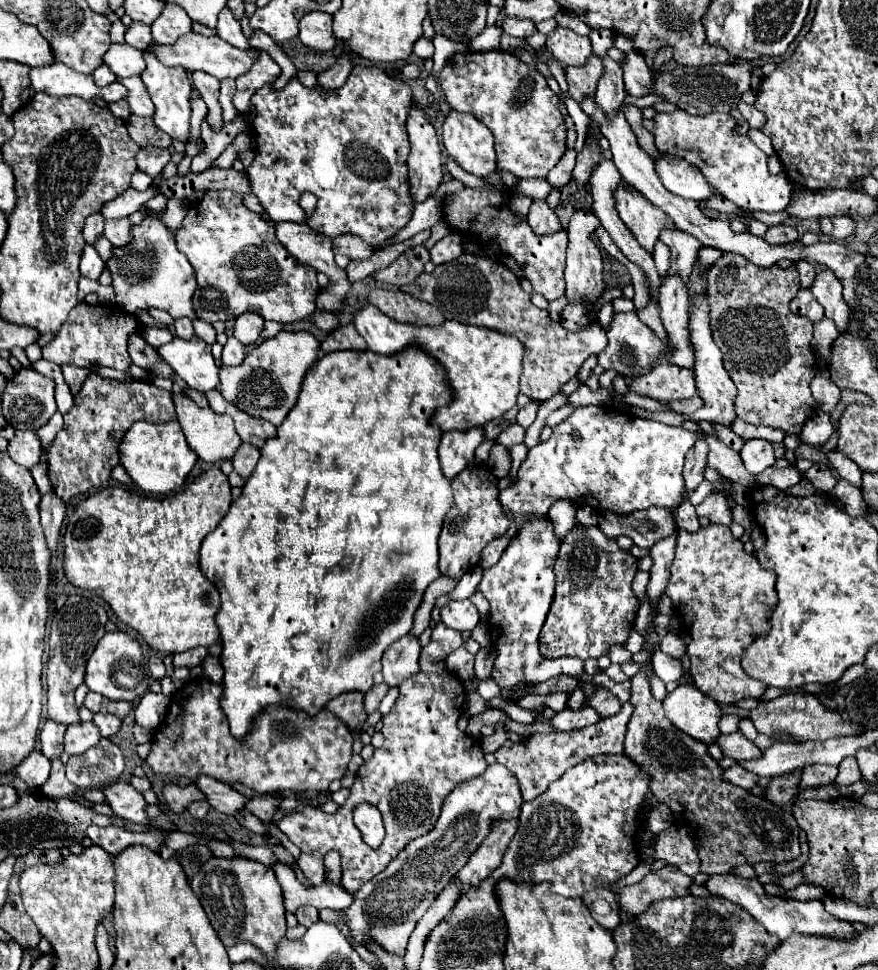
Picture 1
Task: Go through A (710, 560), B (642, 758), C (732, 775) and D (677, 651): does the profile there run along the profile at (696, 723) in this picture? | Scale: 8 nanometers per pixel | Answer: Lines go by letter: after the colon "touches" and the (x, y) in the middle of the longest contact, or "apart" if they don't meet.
A: touches (704, 694)
B: touches (678, 728)
C: apart
D: apart

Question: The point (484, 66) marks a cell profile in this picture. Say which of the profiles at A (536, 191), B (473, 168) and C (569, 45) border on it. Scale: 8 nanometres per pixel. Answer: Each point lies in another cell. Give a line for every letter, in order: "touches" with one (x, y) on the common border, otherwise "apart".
A: touches (532, 177)
B: touches (486, 127)
C: apart

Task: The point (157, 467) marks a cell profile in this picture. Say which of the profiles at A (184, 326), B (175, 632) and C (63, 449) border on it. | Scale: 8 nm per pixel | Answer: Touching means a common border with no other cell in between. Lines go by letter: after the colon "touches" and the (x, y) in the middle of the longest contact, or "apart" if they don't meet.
A: apart
B: touches (166, 494)
C: touches (133, 425)

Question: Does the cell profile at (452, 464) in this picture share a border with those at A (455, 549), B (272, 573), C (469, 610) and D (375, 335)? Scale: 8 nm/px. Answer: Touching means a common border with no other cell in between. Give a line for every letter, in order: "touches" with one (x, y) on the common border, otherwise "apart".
A: touches (461, 471)
B: touches (439, 461)
C: apart
D: touches (461, 430)

